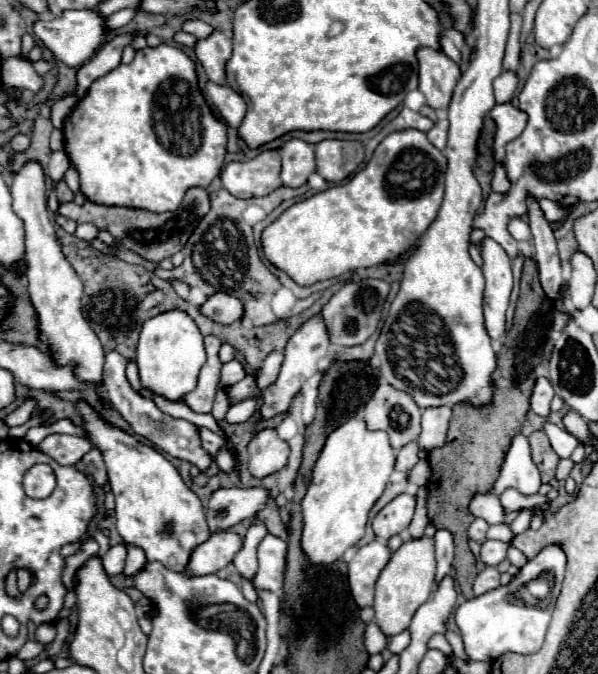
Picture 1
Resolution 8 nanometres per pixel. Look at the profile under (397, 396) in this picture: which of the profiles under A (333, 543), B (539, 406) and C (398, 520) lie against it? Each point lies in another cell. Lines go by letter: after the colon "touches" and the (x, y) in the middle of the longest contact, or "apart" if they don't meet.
A: touches (379, 429)
B: apart
C: apart

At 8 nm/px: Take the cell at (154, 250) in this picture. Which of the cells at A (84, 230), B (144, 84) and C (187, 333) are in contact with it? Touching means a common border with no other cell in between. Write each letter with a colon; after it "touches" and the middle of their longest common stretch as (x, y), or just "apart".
A: touches (89, 222)
B: touches (145, 208)
C: apart

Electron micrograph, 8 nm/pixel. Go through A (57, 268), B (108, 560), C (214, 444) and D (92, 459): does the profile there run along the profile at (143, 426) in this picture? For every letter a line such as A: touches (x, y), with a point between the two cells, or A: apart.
A: touches (102, 369)
B: apart
C: touches (203, 445)
D: apart

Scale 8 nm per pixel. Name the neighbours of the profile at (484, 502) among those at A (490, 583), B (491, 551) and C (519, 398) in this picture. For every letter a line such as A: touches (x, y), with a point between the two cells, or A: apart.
A: apart
B: apart
C: touches (471, 499)

